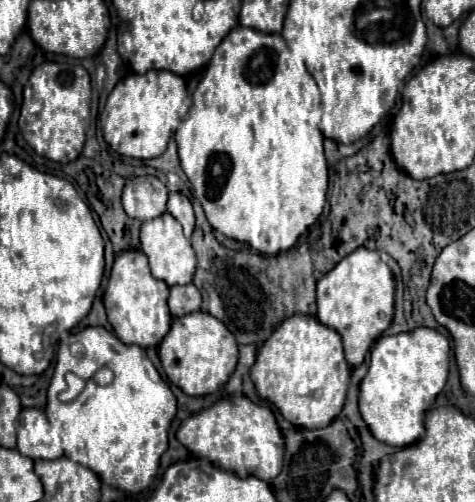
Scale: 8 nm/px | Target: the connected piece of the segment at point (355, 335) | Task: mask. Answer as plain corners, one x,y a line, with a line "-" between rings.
359,247
343,257
333,271
317,283
317,319
325,327
337,331
343,339
345,359
351,367
363,363
371,345
391,325
393,319
395,281
387,263
381,261
377,251

